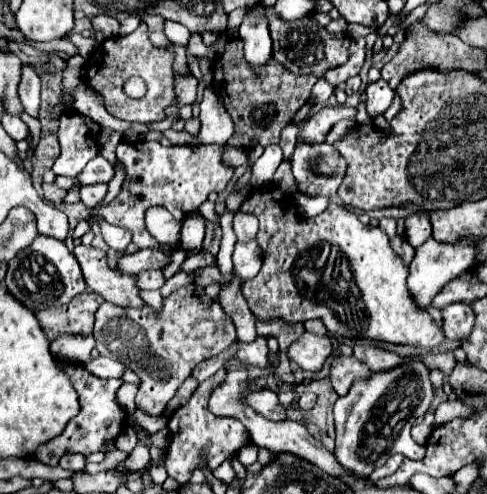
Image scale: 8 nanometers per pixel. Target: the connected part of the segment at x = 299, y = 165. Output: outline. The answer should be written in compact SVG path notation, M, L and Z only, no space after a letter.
M298 141L292 155L292 173L298 189L310 195L332 197L346 171L342 155L328 143Z

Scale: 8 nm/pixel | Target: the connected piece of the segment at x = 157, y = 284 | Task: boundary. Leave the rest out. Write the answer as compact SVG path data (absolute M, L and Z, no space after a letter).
M148 269L138 275L138 283L142 289L160 289L164 285L164 275L158 269Z

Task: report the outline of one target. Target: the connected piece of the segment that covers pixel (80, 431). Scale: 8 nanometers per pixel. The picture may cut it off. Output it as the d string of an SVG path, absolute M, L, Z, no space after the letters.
M60 363L62 369L66 371L68 379L72 381L76 393L78 393L78 401L80 401L80 411L76 417L72 417L72 421L64 427L64 431L42 443L36 449L36 459L48 467L56 467L58 459L66 453L82 453L82 455L90 455L94 451L100 451L104 447L104 443L108 439L116 439L116 435L120 435L120 431L124 431L126 427L126 411L116 403L116 389L124 383L120 379L100 379L94 377L92 373L88 373L82 365L70 365L70 363Z

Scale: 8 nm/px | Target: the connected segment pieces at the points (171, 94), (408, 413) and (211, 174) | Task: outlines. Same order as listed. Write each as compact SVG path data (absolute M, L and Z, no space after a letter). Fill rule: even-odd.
M140 23L140 27L124 37L108 39L104 41L96 53L94 63L86 71L86 83L104 95L106 109L116 119L128 119L138 123L150 123L150 121L162 121L166 117L166 107L176 105L176 91L174 91L174 75L172 75L172 63L176 55L170 49L158 49L148 39L148 25ZM130 77L142 77L146 83L146 95L140 99L130 99L124 93L124 83Z
M406 357L404 363L396 365L394 369L372 373L368 379L356 379L352 383L348 395L340 397L334 403L334 423L336 423L336 459L344 469L350 469L356 477L368 477L374 469L382 467L388 457L394 453L402 453L408 459L422 459L424 447L414 443L410 437L412 425L422 419L432 405L434 387L430 381L430 369L418 357Z
M122 141L116 147L116 157L126 165L126 179L122 185L124 199L114 199L100 209L100 215L110 225L126 227L132 233L132 241L140 249L172 249L164 243L152 241L152 235L146 231L144 213L148 207L162 205L170 209L174 219L182 221L206 201L208 193L222 193L234 173L234 167L224 163L224 145L162 147L158 141Z

